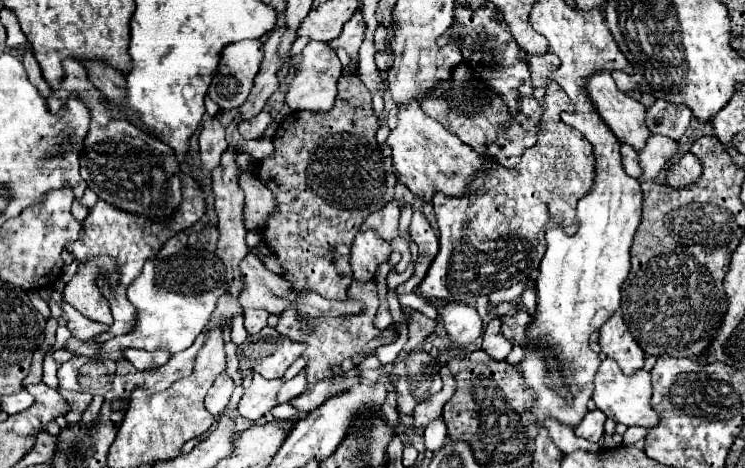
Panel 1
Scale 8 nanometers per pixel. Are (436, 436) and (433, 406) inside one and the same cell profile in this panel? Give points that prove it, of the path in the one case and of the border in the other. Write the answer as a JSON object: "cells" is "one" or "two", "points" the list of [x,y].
{"cells":"two","points":[[421,432],[427,428],[427,425],[431,421],[442,418]]}

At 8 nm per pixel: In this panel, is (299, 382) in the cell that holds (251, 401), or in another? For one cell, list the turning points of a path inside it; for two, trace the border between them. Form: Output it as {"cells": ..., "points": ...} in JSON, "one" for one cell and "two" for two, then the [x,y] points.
{"cells":"two","points":[[278,404],[278,394],[281,390],[281,387],[283,386],[284,381]]}

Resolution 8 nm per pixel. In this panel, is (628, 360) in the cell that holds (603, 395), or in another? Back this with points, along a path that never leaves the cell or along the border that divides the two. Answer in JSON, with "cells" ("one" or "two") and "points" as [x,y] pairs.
{"cells":"two","points":[[607,358],[614,359],[623,370],[623,373],[628,376],[644,369]]}

